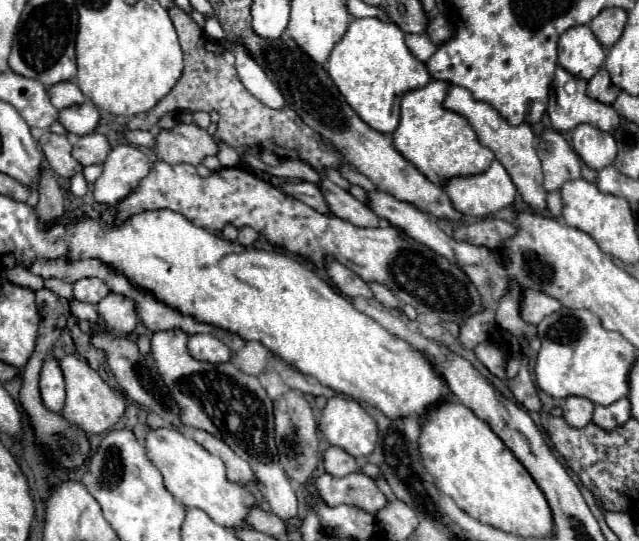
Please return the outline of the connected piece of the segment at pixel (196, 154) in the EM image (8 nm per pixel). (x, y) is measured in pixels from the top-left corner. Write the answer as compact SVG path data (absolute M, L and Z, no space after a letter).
M176 124L170 130L160 130L156 136L154 152L166 164L200 164L206 156L218 152L216 140L208 130L196 124Z

